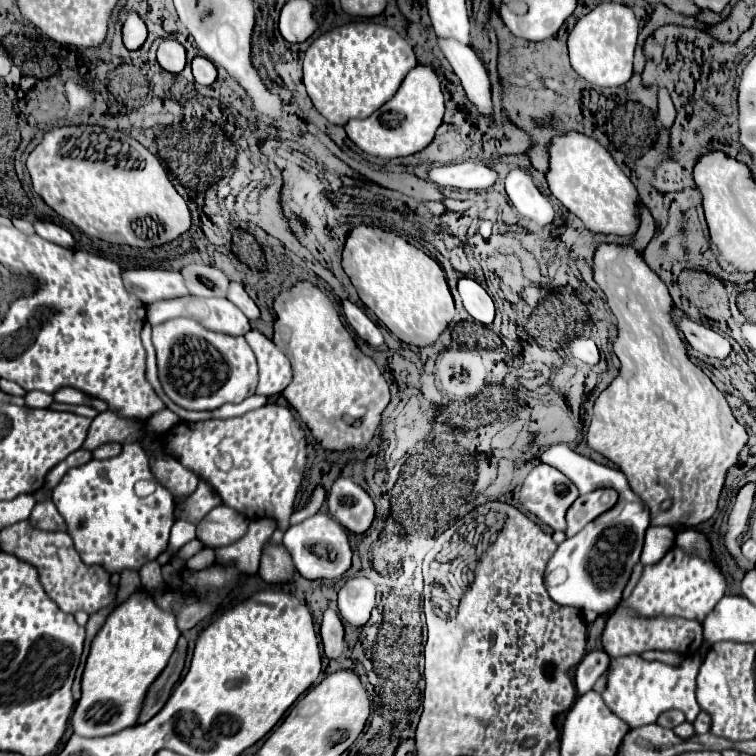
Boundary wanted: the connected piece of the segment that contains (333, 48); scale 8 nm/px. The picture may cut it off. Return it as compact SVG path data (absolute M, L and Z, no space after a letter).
M351 22L321 34L309 46L303 60L303 84L319 114L331 124L345 126L351 118L367 118L381 108L415 64L413 48L389 26Z

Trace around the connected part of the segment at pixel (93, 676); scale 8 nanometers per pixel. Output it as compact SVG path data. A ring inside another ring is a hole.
M145 590L119 604L91 644L83 672L83 696L71 716L73 732L83 738L97 738L137 726L145 694L167 666L179 636L175 616L159 610Z

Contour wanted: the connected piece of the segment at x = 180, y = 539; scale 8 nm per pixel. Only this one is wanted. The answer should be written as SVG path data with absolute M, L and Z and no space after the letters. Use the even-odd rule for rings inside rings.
M175 520L173 528L171 528L169 548L167 548L163 554L159 554L159 558L157 558L157 560L161 562L161 566L167 564L169 558L171 558L183 544L191 542L193 538L195 538L195 526L193 526L191 522L187 522L187 520Z

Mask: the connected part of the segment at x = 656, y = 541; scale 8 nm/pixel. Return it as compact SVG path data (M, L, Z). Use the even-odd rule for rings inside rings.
M649 526L645 532L645 544L641 552L643 564L655 564L675 544L675 530L671 526Z

